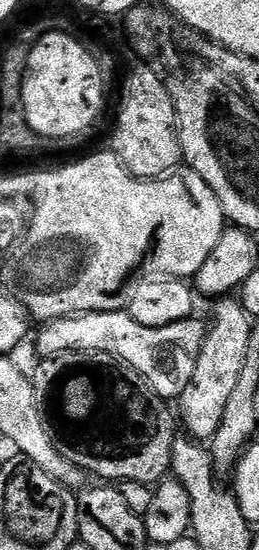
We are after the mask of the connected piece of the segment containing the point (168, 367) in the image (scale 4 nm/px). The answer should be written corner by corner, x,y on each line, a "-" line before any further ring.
121,308
97,310
87,314
73,314
67,318
52,320
41,327
42,331
38,334
38,350
47,360
67,352
107,354
113,358
119,358
121,362
131,366
163,400
177,400
181,398
184,388
188,388
188,384
192,380
192,372
196,372
196,360
200,356
202,345
206,339
207,323
205,321
203,323
197,322
196,319
197,317
191,316
176,324
168,324
160,328
148,328

